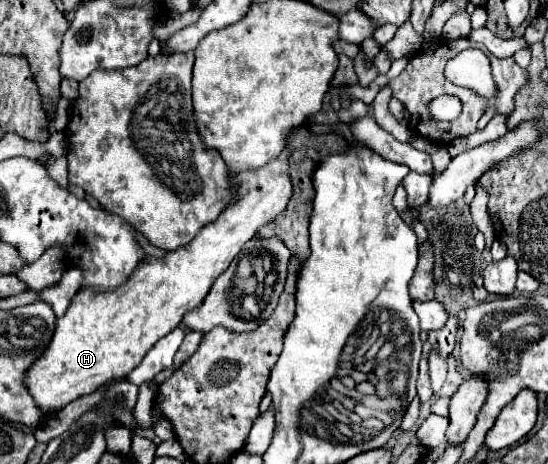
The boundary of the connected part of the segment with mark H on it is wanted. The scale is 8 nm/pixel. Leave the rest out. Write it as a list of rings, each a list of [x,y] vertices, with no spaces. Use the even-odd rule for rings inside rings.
[[[285,148],[277,160],[269,162],[269,166],[263,166],[261,170],[255,172],[233,174],[231,180],[233,186],[239,188],[237,202],[233,202],[227,210],[223,210],[215,222],[203,226],[203,230],[193,238],[193,242],[173,252],[165,252],[165,258],[153,258],[153,256],[145,258],[145,262],[141,262],[141,266],[133,272],[133,278],[129,278],[129,282],[125,282],[125,286],[121,286],[117,294],[97,294],[97,298],[93,298],[93,294],[73,296],[73,302],[69,304],[65,316],[57,320],[57,328],[53,332],[49,346],[39,356],[39,360],[35,360],[33,366],[29,366],[29,370],[25,372],[25,388],[29,390],[35,406],[43,414],[57,412],[65,408],[69,402],[77,400],[79,396],[91,394],[103,384],[109,384],[111,380],[127,378],[129,372],[135,366],[139,366],[147,350],[159,338],[177,328],[187,310],[193,310],[203,302],[217,276],[229,268],[231,260],[239,254],[243,244],[255,236],[257,228],[273,222],[277,214],[285,210],[289,194],[293,192],[289,178],[289,150]]]

